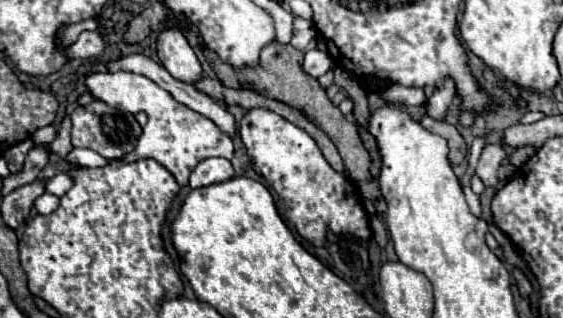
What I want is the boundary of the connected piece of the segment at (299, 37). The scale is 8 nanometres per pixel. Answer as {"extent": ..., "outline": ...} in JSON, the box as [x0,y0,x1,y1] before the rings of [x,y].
{"extent":[291,18,317,52],"outline":[[[295,18],[293,22],[293,38],[291,38],[291,46],[305,52],[309,48],[309,42],[313,42],[317,36],[317,30],[313,26],[313,22],[307,22],[303,18]]]}

